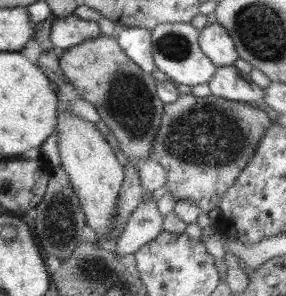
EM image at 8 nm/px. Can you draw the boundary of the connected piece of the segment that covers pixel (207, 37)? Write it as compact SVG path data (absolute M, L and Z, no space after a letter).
M212 23L198 31L198 45L201 52L216 66L231 66L238 54L229 33Z

